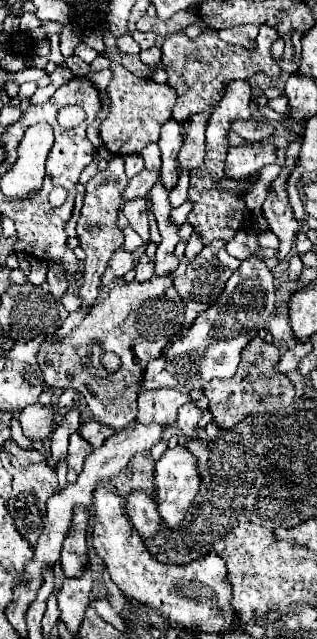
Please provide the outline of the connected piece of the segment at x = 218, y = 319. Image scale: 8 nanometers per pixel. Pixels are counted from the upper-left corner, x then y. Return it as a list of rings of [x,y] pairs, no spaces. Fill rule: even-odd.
[[[252,253],[232,273],[232,277],[228,279],[228,283],[226,283],[222,295],[216,299],[216,303],[212,303],[210,309],[202,311],[196,317],[196,321],[158,359],[148,361],[142,389],[144,387],[144,391],[146,391],[146,389],[156,389],[156,387],[172,387],[176,391],[186,391],[192,395],[192,391],[202,391],[202,385],[212,381],[212,379],[232,377],[236,373],[242,349],[258,335],[258,331],[262,327],[266,327],[272,311],[274,311],[274,277],[272,277],[272,271],[266,267],[262,257]]]

